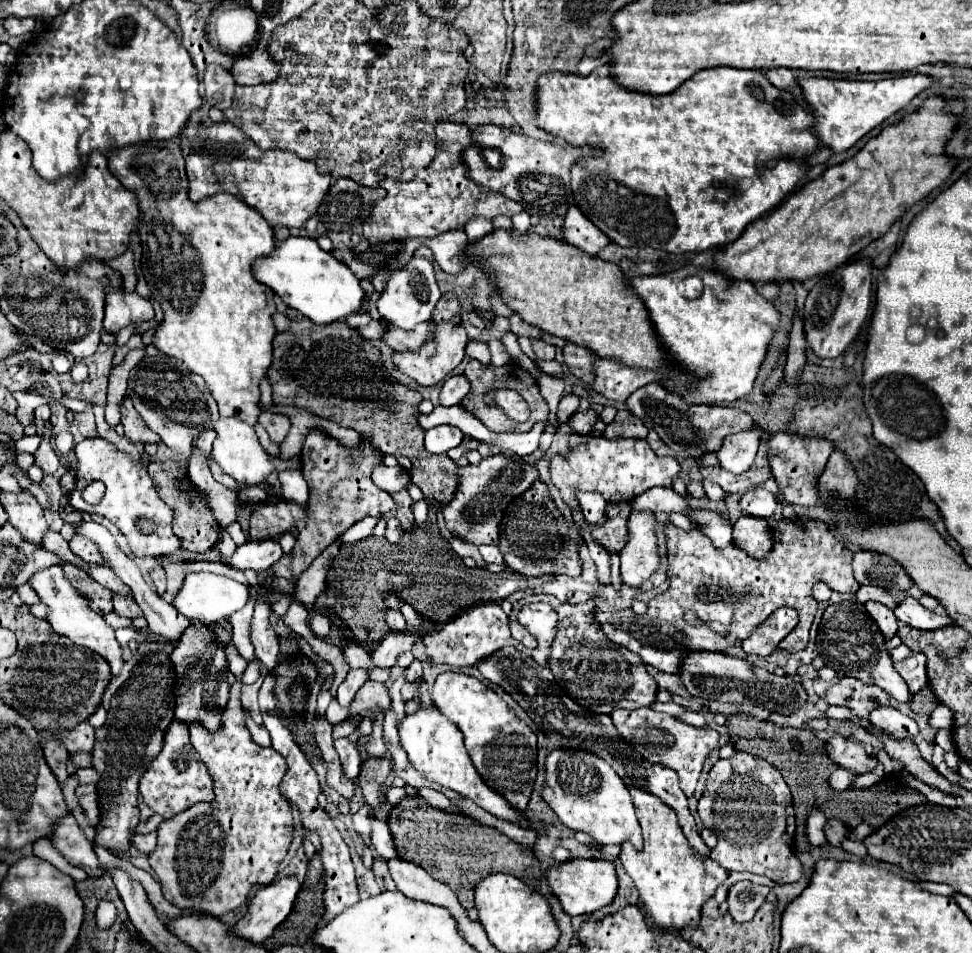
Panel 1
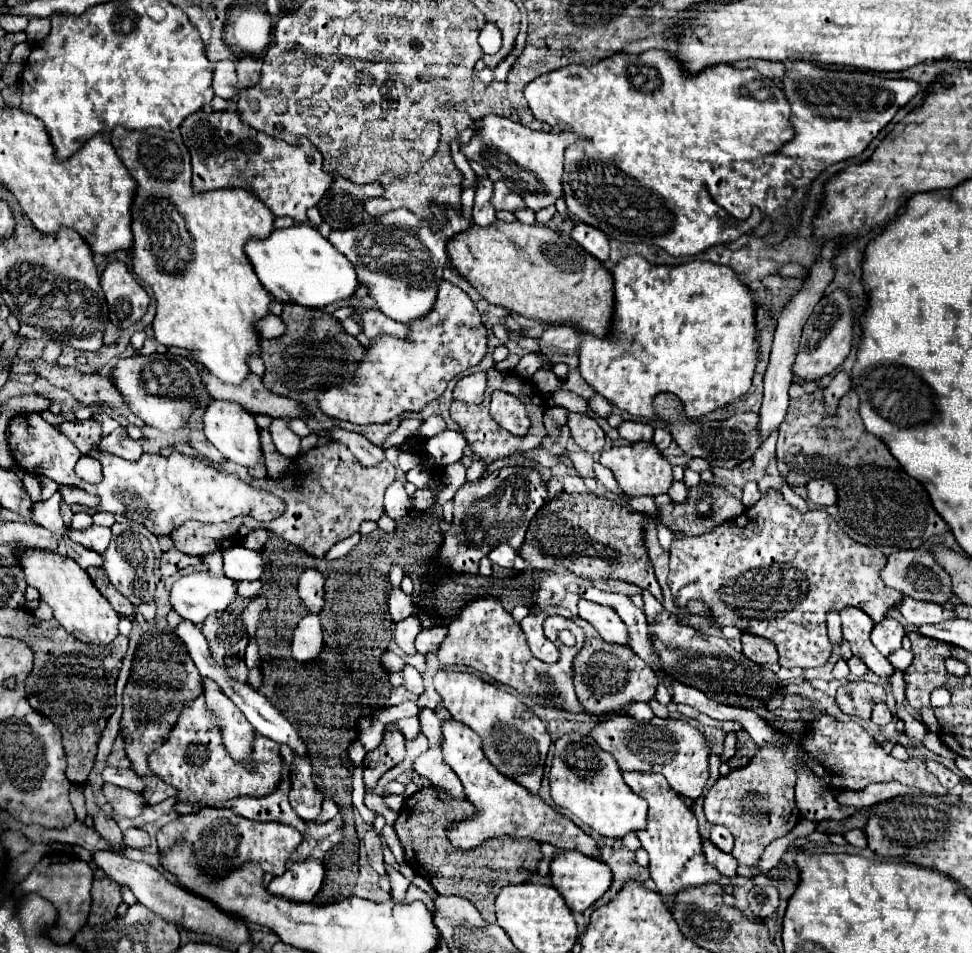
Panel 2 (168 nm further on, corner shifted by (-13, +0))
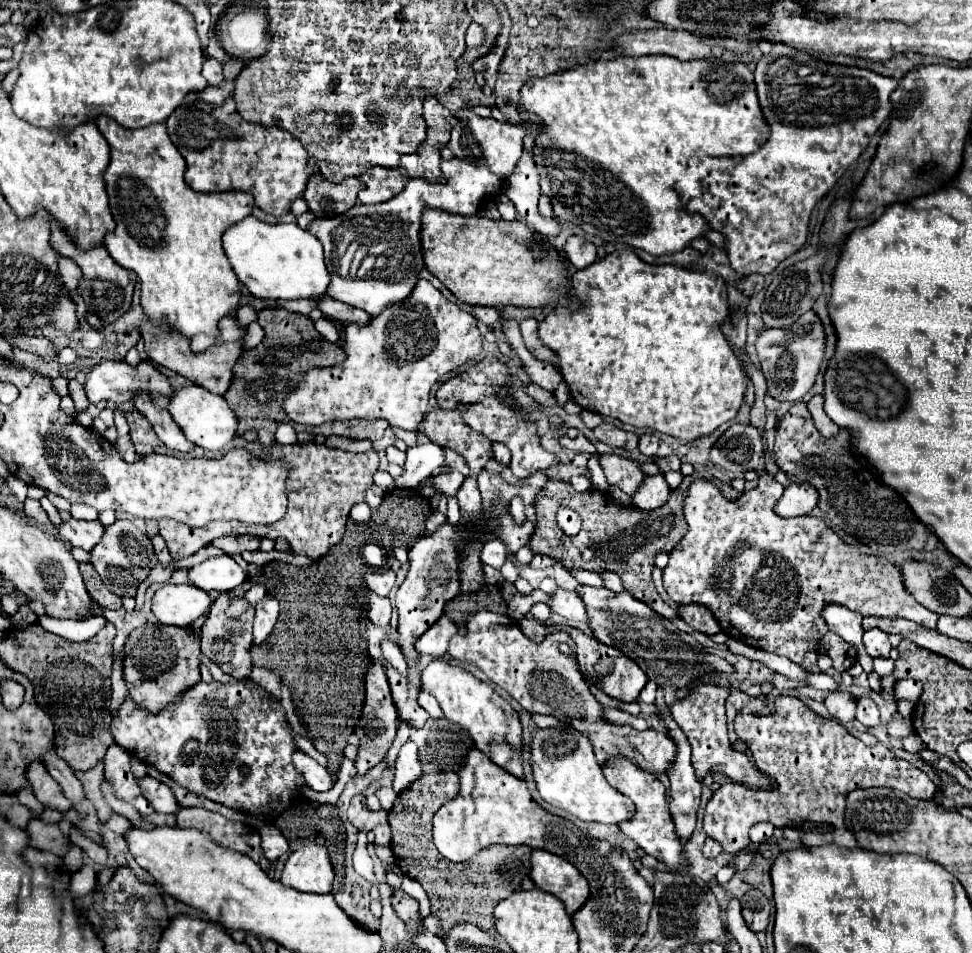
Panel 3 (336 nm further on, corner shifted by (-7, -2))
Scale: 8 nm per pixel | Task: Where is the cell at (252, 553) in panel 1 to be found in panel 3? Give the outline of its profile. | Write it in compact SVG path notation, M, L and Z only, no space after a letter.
M228 554L208 558L206 562L190 568L188 576L190 584L206 592L226 592L244 584L246 580L246 572Z

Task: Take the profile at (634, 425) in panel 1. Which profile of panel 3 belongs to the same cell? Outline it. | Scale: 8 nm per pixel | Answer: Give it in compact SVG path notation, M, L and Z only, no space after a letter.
M606 422L600 424L598 428L594 428L594 436L614 448L626 448L626 450L638 448L638 434L636 432L626 432L626 430L612 426L612 424L606 424Z

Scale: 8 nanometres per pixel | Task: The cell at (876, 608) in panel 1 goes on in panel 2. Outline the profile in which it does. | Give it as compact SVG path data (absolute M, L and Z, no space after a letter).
M890 616L884 622L876 624L874 630L872 630L872 634L870 634L872 644L884 656L888 656L894 650L902 648L902 638L904 638L904 628L894 618L890 618Z

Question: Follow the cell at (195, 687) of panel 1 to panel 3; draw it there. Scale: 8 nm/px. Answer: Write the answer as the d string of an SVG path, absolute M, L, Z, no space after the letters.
M220 594L206 616L202 628L202 652L208 656L224 656L224 662L230 664L250 664L250 646L252 646L252 620L254 608L244 598L230 598Z

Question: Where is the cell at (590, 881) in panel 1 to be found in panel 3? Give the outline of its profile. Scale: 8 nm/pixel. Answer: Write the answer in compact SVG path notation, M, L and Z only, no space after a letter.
M546 850L532 852L530 876L538 888L560 898L570 916L582 908L590 896L588 880L568 860Z

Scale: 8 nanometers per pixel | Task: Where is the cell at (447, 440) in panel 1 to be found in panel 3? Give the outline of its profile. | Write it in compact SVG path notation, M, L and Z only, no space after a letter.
M434 442L408 448L406 456L408 458L406 458L406 464L404 464L404 474L400 478L396 478L398 488L416 486L420 480L428 478L436 468L440 468L446 460L444 448L434 444Z

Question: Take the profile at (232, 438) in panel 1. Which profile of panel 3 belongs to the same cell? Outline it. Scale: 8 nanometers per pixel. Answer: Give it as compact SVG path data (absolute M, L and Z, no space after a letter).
M188 386L188 388L176 390L174 396L170 398L168 412L172 414L176 424L184 430L184 434L190 442L194 442L196 446L206 448L210 452L220 452L222 448L226 448L226 444L230 440L236 438L236 426L238 426L236 414L230 410L230 406L226 404L226 400L222 396L206 392L200 386Z

